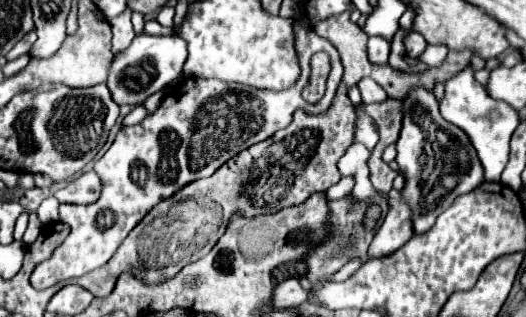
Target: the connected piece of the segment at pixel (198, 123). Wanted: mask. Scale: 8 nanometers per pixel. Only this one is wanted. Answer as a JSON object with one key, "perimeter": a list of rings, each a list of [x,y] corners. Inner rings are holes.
{"perimeter":[[[295,18],[293,26],[297,26],[293,34],[297,34],[297,62],[301,66],[301,78],[297,78],[289,90],[253,90],[251,86],[237,86],[237,82],[221,82],[215,78],[185,78],[165,94],[161,106],[143,122],[123,126],[111,148],[99,162],[95,162],[95,172],[101,178],[99,200],[89,206],[59,206],[59,222],[69,224],[71,232],[53,256],[35,268],[31,286],[37,290],[49,288],[61,280],[77,278],[103,266],[157,202],[169,198],[195,180],[209,178],[241,150],[273,136],[281,128],[287,128],[297,108],[303,108],[309,114],[325,112],[331,106],[343,76],[339,54],[329,42],[325,42],[325,38],[317,36],[299,18]],[[319,50],[331,56],[331,72],[327,76],[323,98],[309,104],[301,98],[301,90],[309,80],[309,60]]]}

